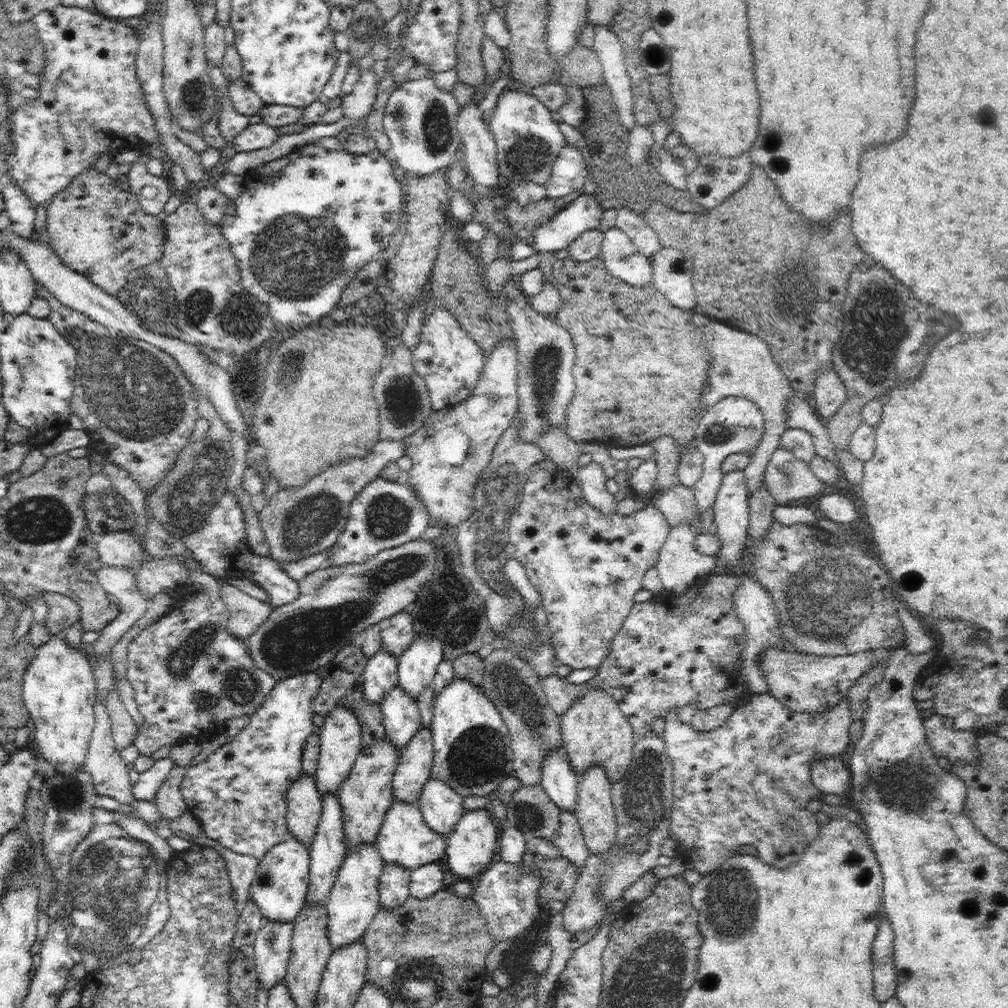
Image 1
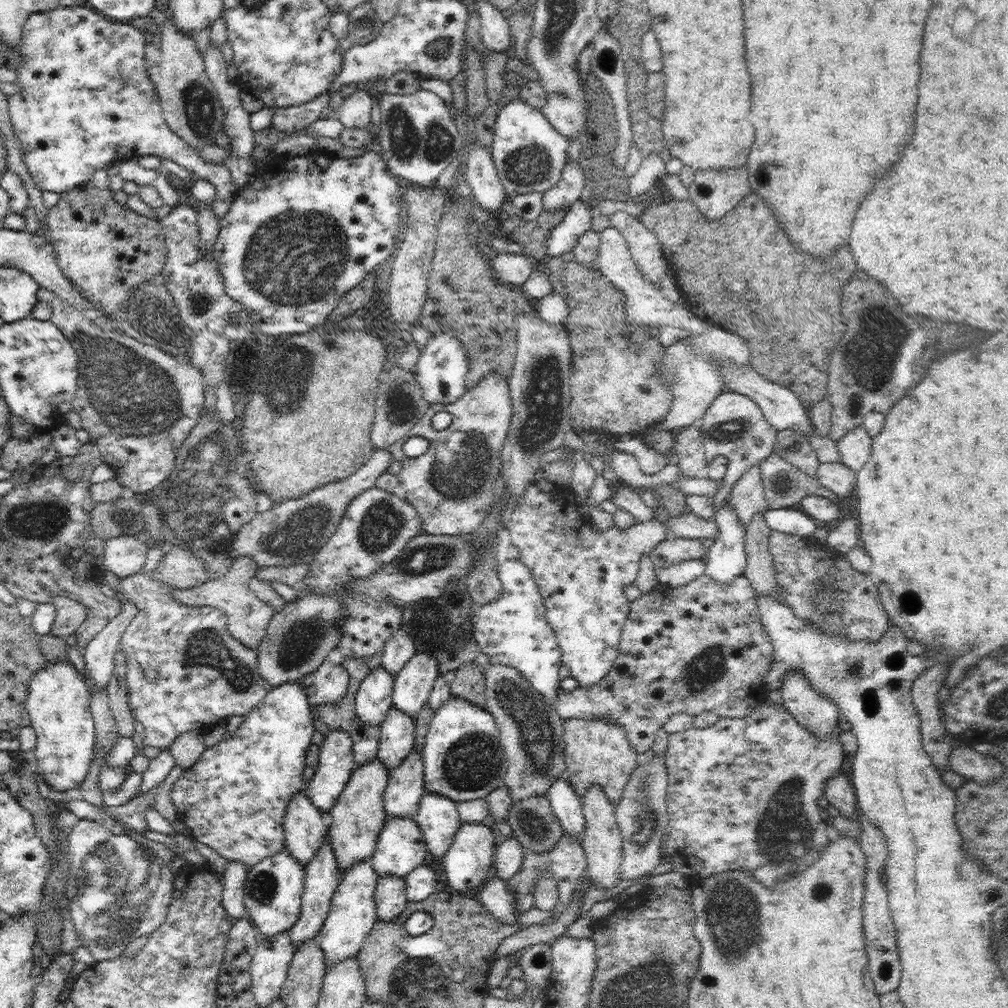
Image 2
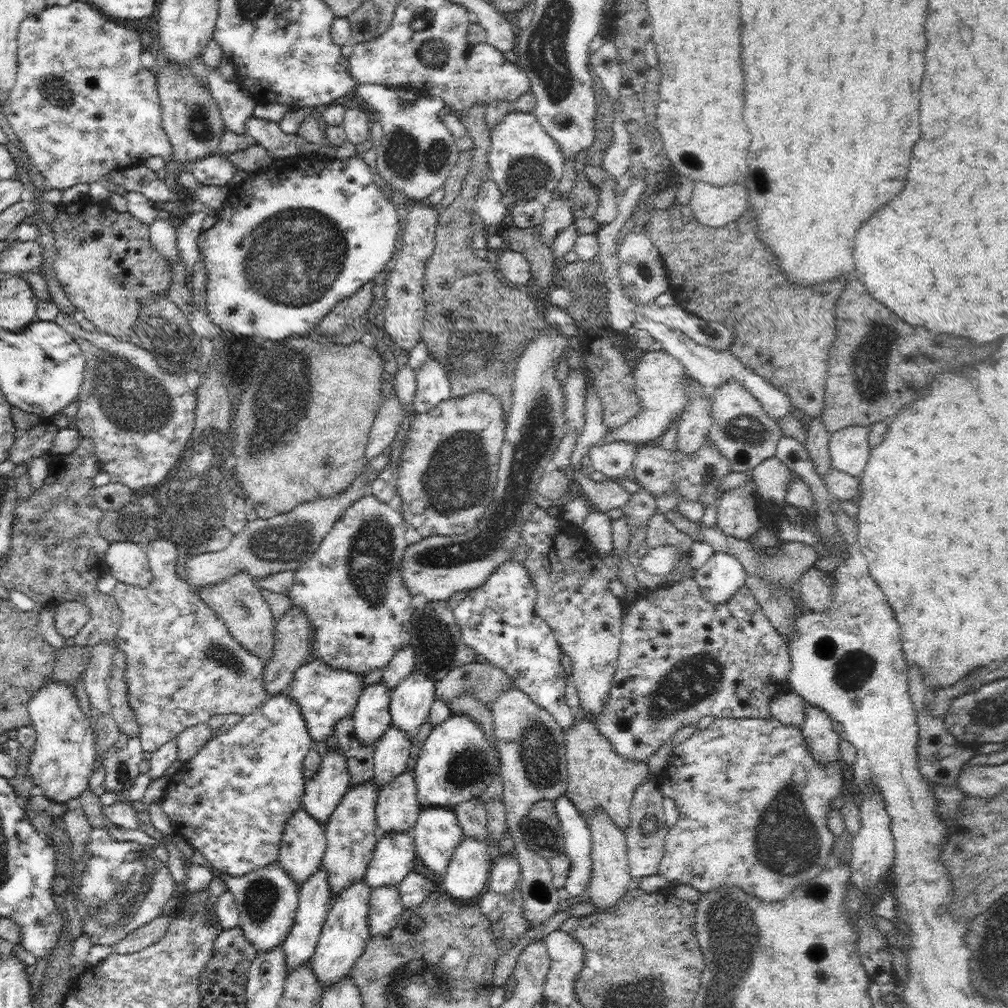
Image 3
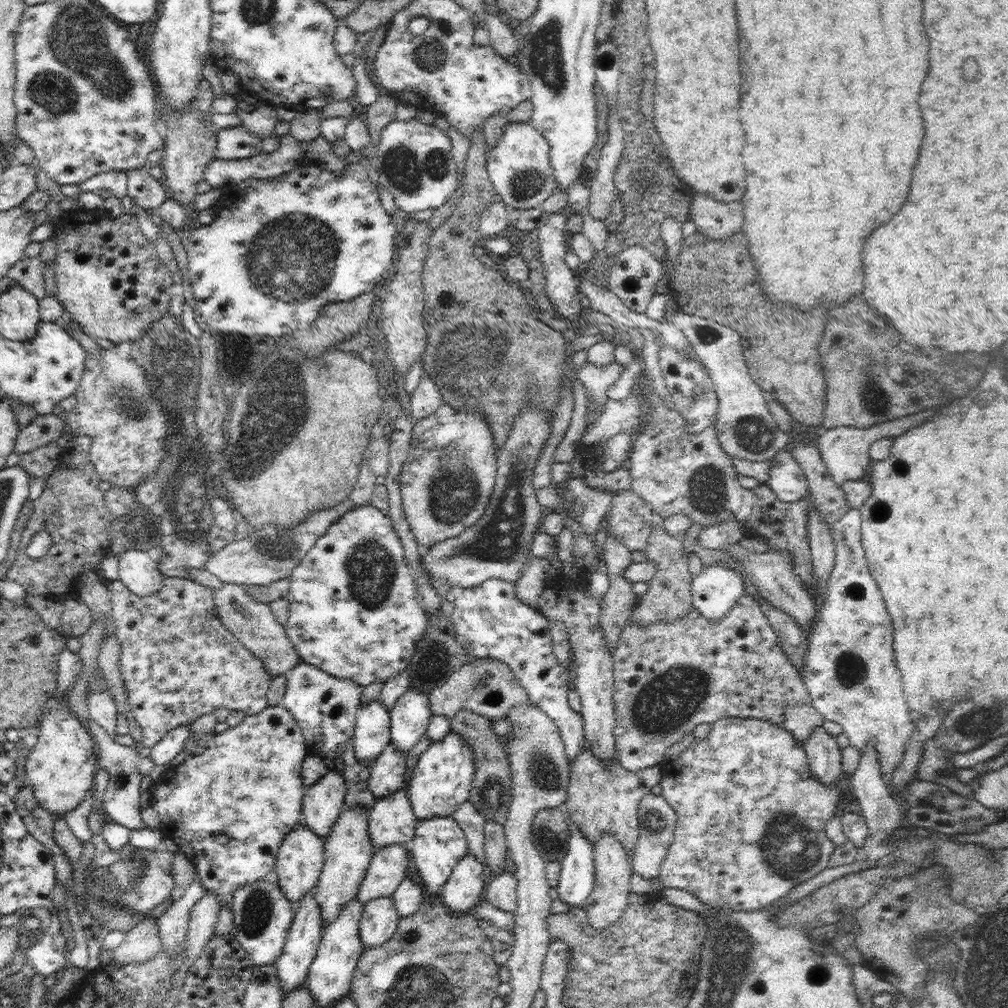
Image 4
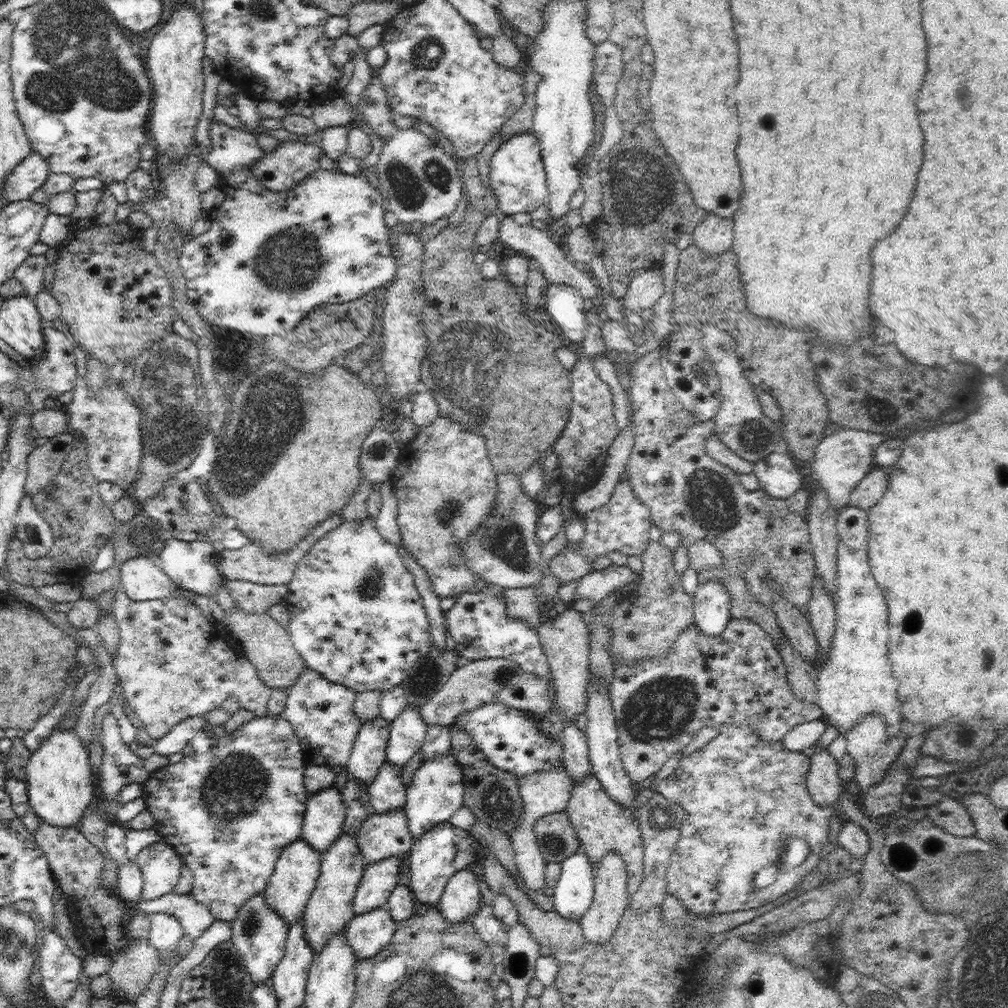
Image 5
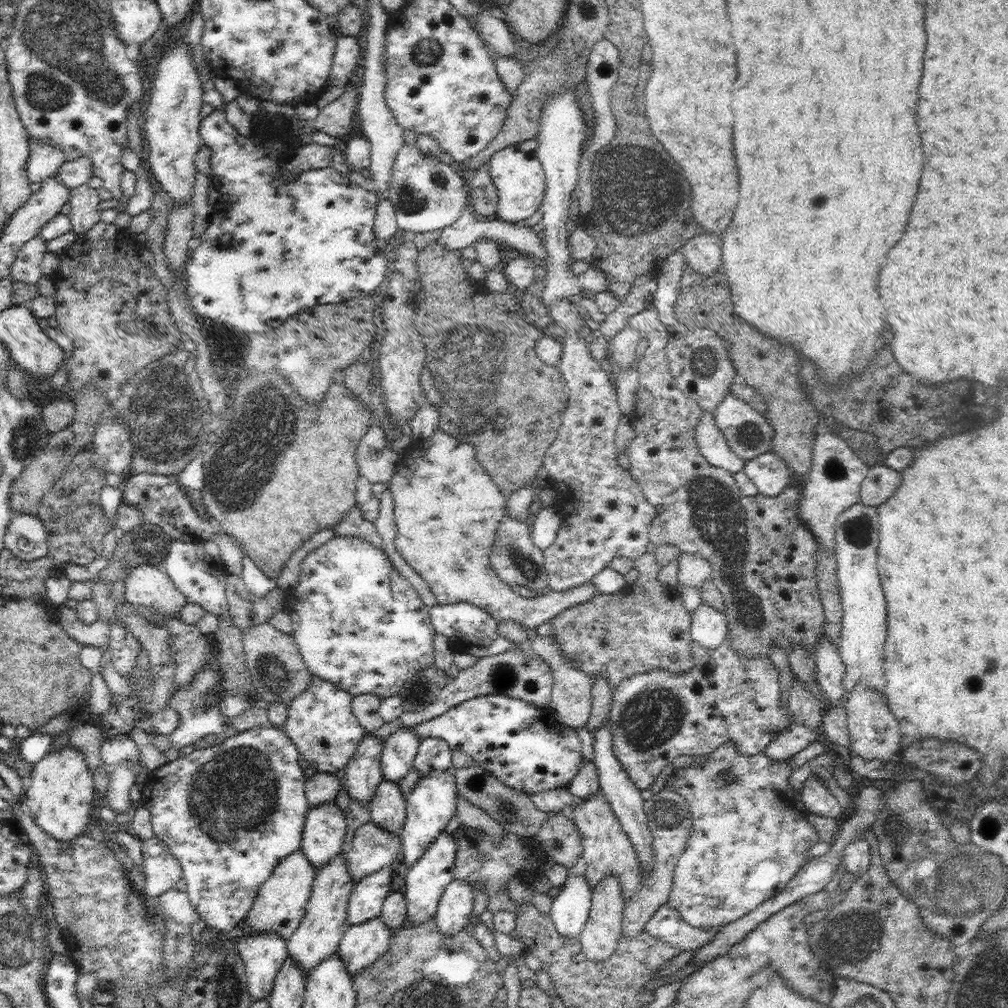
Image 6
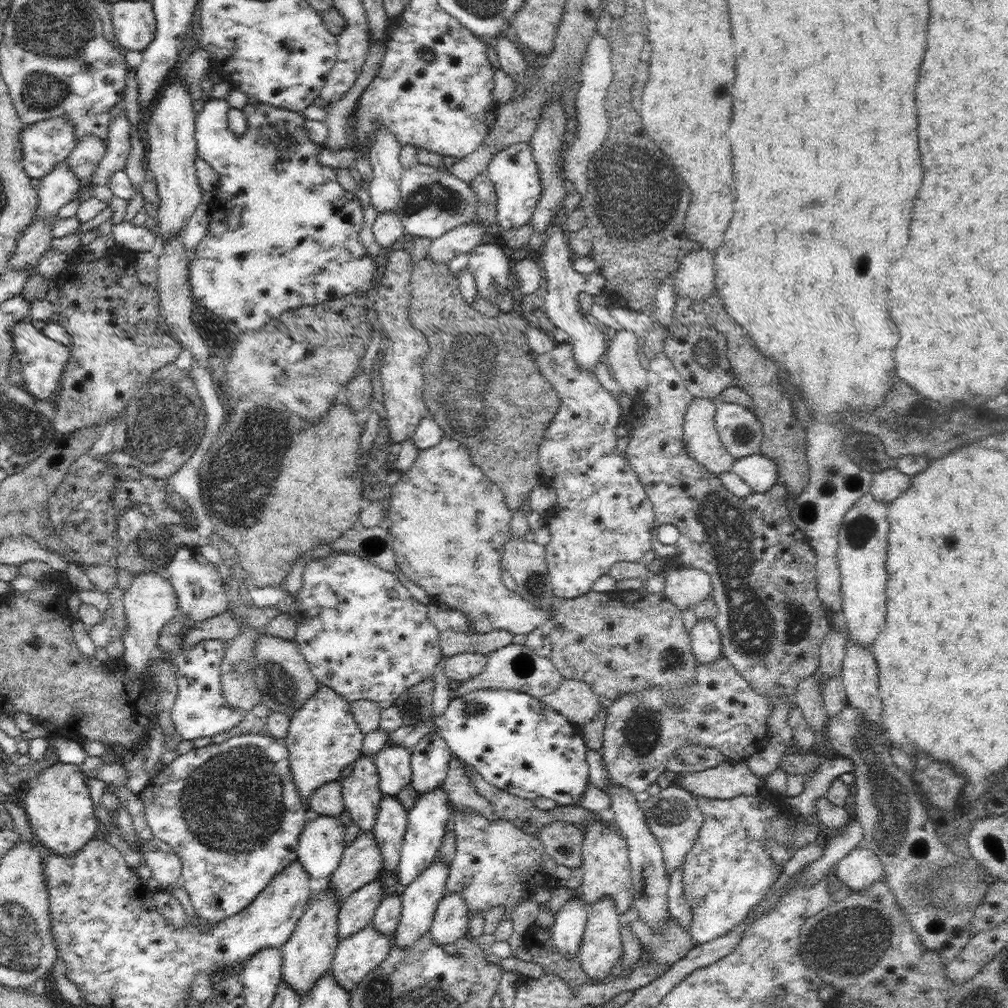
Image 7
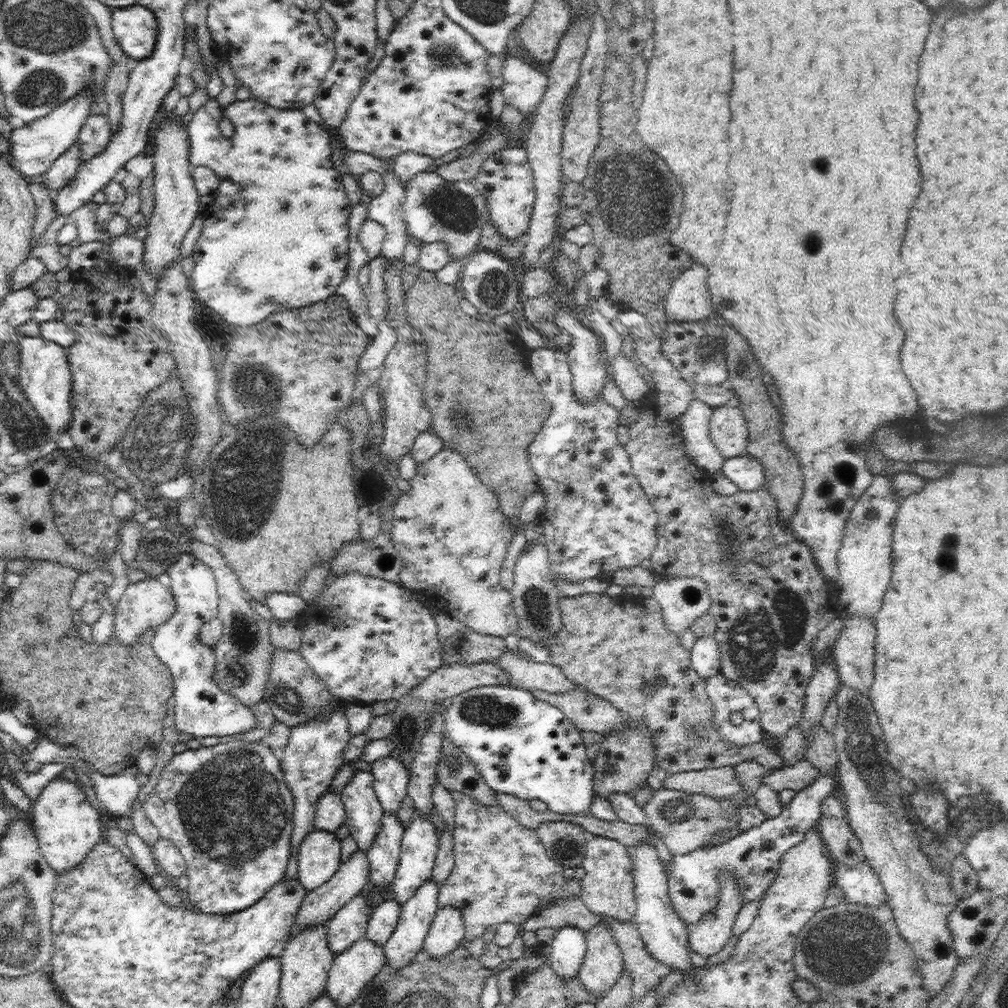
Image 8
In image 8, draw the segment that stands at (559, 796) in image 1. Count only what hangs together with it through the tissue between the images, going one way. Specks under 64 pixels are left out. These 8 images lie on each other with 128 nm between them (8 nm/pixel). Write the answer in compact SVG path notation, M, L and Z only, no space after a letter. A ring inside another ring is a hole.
M566 925L555 931L548 943L549 962L564 982L577 978L587 949L586 933L578 927Z

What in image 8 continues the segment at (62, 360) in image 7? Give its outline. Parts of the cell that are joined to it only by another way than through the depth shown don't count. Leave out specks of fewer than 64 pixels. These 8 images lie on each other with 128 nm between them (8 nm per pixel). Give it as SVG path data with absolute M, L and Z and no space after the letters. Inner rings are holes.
M24 336L18 338L21 348L21 364L15 382L24 391L24 396L44 421L49 440L50 431L67 433L72 420L72 372L68 363L67 350L58 343L44 337Z

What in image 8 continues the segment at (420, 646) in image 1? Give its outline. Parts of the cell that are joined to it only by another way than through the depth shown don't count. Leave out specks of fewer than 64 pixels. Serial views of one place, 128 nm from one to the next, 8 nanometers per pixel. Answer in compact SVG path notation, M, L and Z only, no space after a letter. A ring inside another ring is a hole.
M386 755L372 764L373 787L384 812L397 813L407 794L411 772L400 759Z

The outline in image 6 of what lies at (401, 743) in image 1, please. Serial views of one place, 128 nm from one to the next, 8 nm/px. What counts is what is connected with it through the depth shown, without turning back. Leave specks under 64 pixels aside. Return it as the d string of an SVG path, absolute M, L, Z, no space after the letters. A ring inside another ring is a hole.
M382 779L367 807L370 820L395 836L402 835L406 820L406 799L398 783Z

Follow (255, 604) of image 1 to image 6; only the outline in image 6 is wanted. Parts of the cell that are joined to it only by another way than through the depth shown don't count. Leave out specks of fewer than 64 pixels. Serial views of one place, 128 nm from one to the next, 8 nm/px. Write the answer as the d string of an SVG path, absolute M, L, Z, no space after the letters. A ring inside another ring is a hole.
M271 623L254 626L243 632L245 665L248 667L254 694L268 705L274 702L289 704L310 686L312 674L306 668L298 645L289 634L277 630Z

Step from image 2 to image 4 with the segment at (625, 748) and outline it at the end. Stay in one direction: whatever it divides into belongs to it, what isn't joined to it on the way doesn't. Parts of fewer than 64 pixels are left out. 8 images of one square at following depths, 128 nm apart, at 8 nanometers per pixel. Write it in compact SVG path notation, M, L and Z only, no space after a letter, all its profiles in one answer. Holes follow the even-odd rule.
M586 743L570 767L570 782L565 802L570 813L569 820L576 823L586 840L591 842L595 842L608 831L618 838L628 856L632 856L640 835L638 818L640 801L654 786L660 784L661 780L661 765L636 772L627 771L617 759L614 761L598 759Z

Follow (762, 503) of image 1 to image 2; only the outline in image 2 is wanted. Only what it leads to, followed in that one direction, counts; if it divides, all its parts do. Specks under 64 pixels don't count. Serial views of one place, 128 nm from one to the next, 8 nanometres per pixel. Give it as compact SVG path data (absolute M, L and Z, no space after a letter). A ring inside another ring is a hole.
M754 513L744 538L747 566L743 575L748 578L756 595L772 596L783 603L781 586L775 578L773 557L768 550L770 532L764 513Z

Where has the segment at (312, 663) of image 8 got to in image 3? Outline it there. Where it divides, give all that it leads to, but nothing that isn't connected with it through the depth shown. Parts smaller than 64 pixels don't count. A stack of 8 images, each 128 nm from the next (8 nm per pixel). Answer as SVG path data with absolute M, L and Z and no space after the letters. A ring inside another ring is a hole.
M366 493L344 511L318 550L296 570L289 595L292 606L306 611L313 626L312 659L322 659L330 667L366 676L375 668L384 670L398 649L412 644L412 616L416 608L412 606L412 596L404 587L400 575L400 564L408 547L408 527L399 507Z

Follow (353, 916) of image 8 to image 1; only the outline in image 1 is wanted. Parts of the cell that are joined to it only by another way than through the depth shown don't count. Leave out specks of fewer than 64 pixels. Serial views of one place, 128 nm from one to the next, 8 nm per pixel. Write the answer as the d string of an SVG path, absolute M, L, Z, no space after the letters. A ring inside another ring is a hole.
M394 799L391 807L388 808L375 845L384 859L384 864L398 863L409 871L423 864L438 862L446 854L446 848L448 848L447 838L428 827L419 805L406 803L400 799Z

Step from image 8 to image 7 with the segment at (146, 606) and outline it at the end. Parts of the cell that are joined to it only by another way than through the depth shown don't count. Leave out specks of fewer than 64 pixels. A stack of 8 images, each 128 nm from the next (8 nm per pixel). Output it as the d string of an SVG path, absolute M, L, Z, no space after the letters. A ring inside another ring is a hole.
M144 572L136 575L132 586L124 590L124 613L127 618L127 632L122 635L124 642L124 655L121 666L128 670L128 676L138 680L148 660L157 652L159 637L162 630L178 617L180 611L176 592L168 577L156 572Z

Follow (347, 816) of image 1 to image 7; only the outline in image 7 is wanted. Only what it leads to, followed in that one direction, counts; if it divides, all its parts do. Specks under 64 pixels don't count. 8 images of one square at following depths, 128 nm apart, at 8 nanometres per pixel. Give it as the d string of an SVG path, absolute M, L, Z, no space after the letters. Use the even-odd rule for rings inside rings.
M330 885L313 894L288 942L280 948L282 978L300 996L310 993L310 989L314 987L314 983L318 982L318 978L322 977L322 973L331 970L332 959L334 959L339 943L338 912L340 912L340 904L340 899L334 898L334 887L330 887Z

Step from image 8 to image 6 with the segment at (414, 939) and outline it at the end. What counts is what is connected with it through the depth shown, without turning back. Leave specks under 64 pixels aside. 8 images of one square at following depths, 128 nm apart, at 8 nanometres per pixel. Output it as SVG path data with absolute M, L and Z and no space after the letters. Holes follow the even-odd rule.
M444 830L430 844L430 847L422 853L416 864L408 867L404 898L406 899L406 925L424 923L424 920L434 917L437 911L439 900L442 898L446 887L454 879L454 870L456 868L456 848L458 848L457 839Z

